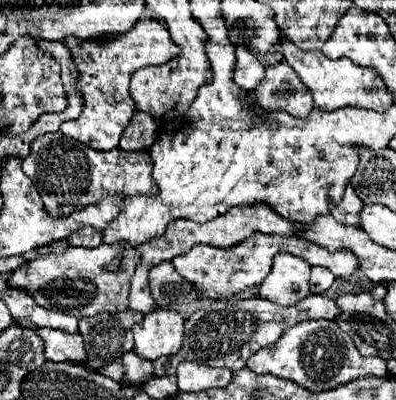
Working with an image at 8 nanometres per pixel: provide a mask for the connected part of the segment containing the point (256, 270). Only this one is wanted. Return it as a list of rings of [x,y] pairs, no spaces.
[[[256,233],[256,237],[252,235],[246,241],[242,241],[240,245],[234,245],[230,249],[212,247],[212,245],[196,245],[188,253],[176,255],[172,261],[174,261],[176,271],[180,275],[184,275],[186,281],[196,283],[196,289],[202,293],[204,299],[220,299],[220,297],[228,297],[228,295],[240,293],[242,289],[262,283],[264,277],[270,273],[272,259],[284,251],[288,251],[296,257],[304,257],[310,265],[328,267],[336,277],[346,277],[358,269],[358,261],[352,255],[352,251],[348,251],[348,249],[330,253],[328,249],[314,245],[310,241],[304,241],[300,237],[284,237],[284,235],[266,235],[264,237],[262,233]]]

